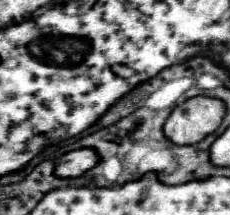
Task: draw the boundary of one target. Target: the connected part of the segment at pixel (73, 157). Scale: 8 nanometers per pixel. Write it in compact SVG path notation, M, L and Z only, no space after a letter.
M92 148L72 150L72 152L66 152L58 160L58 164L54 168L54 176L58 176L58 178L78 178L84 172L88 172L96 162L98 162L98 154Z

